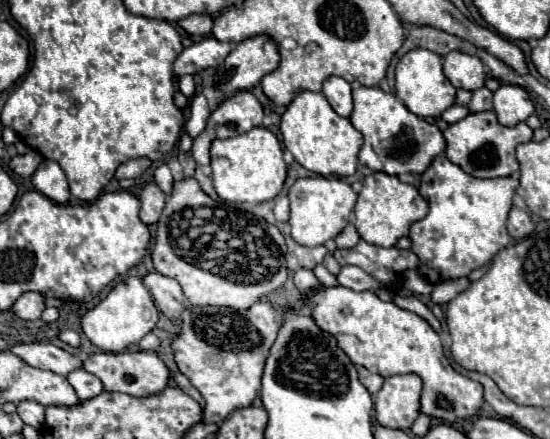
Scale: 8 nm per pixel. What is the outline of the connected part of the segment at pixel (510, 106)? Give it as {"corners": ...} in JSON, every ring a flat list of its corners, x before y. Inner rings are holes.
{"corners":[[500,85,500,89,494,91,494,111,502,125,514,127,534,113,534,103,526,89,518,85]]}

